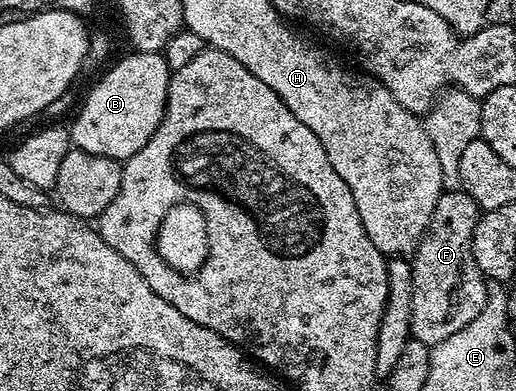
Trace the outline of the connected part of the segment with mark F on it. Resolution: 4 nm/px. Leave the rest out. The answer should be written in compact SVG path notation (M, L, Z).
M463 189L444 191L440 199L436 199L436 207L432 211L432 219L422 232L418 246L414 248L410 266L412 267L412 327L411 338L428 346L436 346L450 335L460 331L471 323L477 315L480 305L487 295L487 280L482 276L480 267L476 267L476 259L472 259L472 231L476 231L480 210L476 199Z

